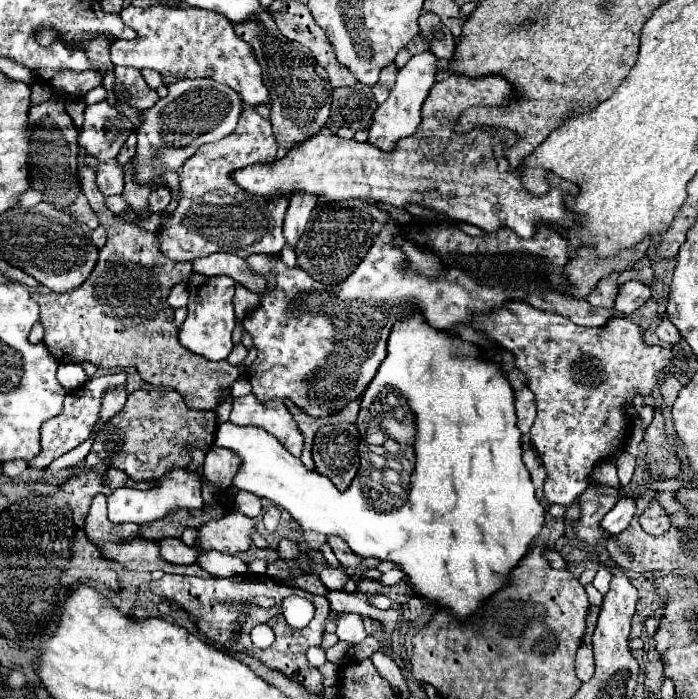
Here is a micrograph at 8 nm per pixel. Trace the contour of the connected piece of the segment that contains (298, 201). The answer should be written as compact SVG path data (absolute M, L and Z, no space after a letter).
M297 191L297 195L291 195L289 209L285 215L285 225L283 225L283 235L289 247L297 245L297 239L305 231L305 225L315 205L317 199L313 199L313 195L305 195L305 191Z

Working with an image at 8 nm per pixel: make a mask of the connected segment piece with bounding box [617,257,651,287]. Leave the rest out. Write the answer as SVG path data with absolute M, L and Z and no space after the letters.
M647 257L641 259L633 269L621 273L618 277L617 284L621 287L622 285L625 285L627 281L631 281L631 279L639 279L639 281L643 281L645 285L649 285L647 281L651 281L651 263L649 263Z

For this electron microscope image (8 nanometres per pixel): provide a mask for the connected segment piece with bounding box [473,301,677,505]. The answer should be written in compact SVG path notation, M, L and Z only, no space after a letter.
M523 301L509 303L509 307L491 311L489 315L475 315L473 329L487 335L503 349L511 349L515 355L515 367L527 377L527 387L533 391L537 405L537 419L529 431L529 437L547 473L543 485L545 497L549 503L559 505L571 505L589 487L593 467L609 457L615 447L625 447L629 423L623 409L633 401L633 395L651 393L659 383L659 373L663 369L675 369L677 355L657 345L645 345L641 329L625 317L611 319L603 327L579 327L557 313L539 311Z

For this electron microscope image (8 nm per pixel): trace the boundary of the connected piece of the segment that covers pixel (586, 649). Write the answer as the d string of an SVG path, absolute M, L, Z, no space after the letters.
M581 645L577 653L577 677L581 681L589 681L595 671L595 659L593 659L593 647L591 645Z

